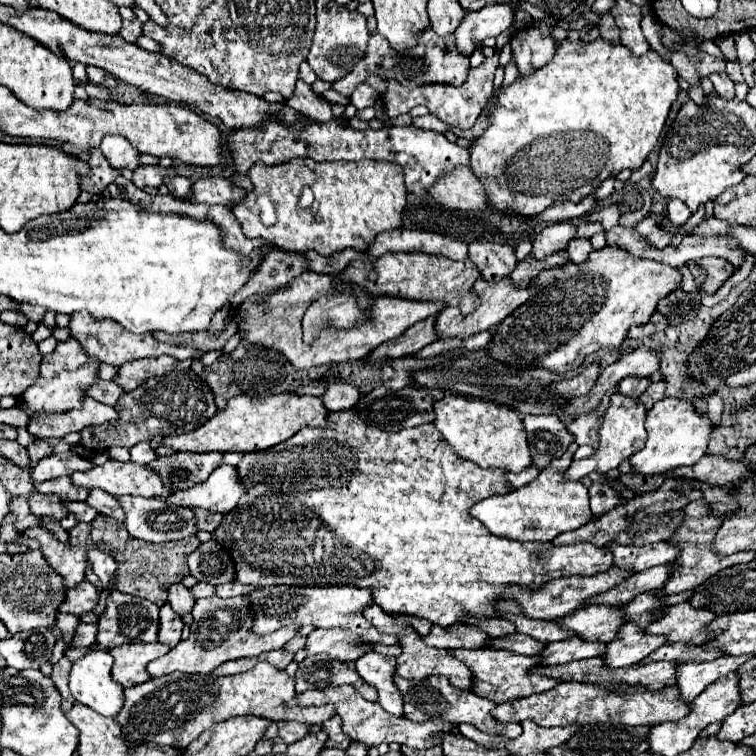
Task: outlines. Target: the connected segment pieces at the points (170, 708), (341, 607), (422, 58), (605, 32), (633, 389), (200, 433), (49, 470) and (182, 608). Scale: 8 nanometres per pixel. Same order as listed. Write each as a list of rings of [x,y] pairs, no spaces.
[[[258,663],[254,669],[232,677],[216,677],[212,673],[170,673],[164,677],[154,677],[152,681],[138,687],[126,689],[126,703],[116,721],[120,721],[130,741],[154,741],[158,745],[174,745],[186,749],[202,731],[206,731],[214,723],[222,723],[238,715],[256,715],[270,721],[298,721],[308,725],[320,725],[336,715],[336,709],[332,705],[284,705],[288,699],[294,697],[294,677],[270,663]]]
[[[276,585],[276,587],[266,587],[258,589],[252,595],[248,595],[252,607],[254,607],[254,633],[256,635],[266,635],[272,633],[286,623],[298,623],[298,625],[314,625],[322,629],[350,629],[356,635],[364,635],[372,639],[374,643],[384,643],[386,645],[398,645],[398,635],[382,635],[378,633],[362,615],[364,607],[372,605],[372,591],[370,589],[360,589],[356,585],[334,585],[334,587],[290,587],[290,585]]]
[[[428,27],[422,33],[418,33],[416,39],[418,41],[416,41],[414,47],[408,47],[406,51],[394,51],[386,43],[386,39],[382,35],[372,33],[364,59],[358,63],[358,67],[354,71],[350,71],[350,75],[346,75],[346,77],[342,77],[342,79],[338,79],[334,83],[334,91],[338,91],[344,97],[350,97],[352,91],[356,89],[356,85],[364,83],[370,75],[378,75],[378,77],[384,77],[384,79],[398,81],[402,87],[408,87],[408,89],[414,89],[414,87],[420,87],[420,85],[428,85],[428,83],[430,85],[432,83],[436,83],[436,85],[440,83],[440,85],[458,87],[458,85],[462,85],[466,81],[468,69],[470,69],[470,61],[456,47],[456,37],[454,35],[440,37]]]
[[[610,13],[600,15],[600,25],[598,25],[598,29],[600,29],[600,37],[602,37],[604,41],[608,41],[610,45],[620,43],[620,39],[618,39],[618,27],[616,27],[614,17],[612,17]]]
[[[628,375],[628,377],[622,379],[622,383],[620,383],[620,393],[626,393],[626,395],[630,395],[630,397],[640,397],[650,383],[652,383],[650,377]]]
[[[282,393],[282,395],[266,395],[266,397],[248,397],[238,395],[232,397],[226,409],[218,411],[214,419],[204,423],[192,433],[184,435],[168,435],[164,437],[164,445],[172,447],[174,451],[192,451],[192,453],[206,453],[206,451],[262,451],[274,447],[292,435],[296,435],[302,427],[326,427],[328,409],[324,407],[322,397],[312,395],[296,395],[296,393]]]
[[[74,451],[54,453],[54,455],[42,459],[32,469],[32,479],[34,481],[48,481],[48,479],[56,479],[62,475],[72,475],[74,471],[88,471],[92,467],[94,467],[92,461],[76,455]]]
[[[174,585],[168,591],[168,603],[174,607],[178,615],[186,615],[194,607],[194,595],[184,585]]]

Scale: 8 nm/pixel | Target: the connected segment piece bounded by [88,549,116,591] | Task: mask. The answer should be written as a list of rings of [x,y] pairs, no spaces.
[[[92,549],[90,553],[88,553],[88,561],[90,561],[90,565],[92,565],[92,571],[100,577],[100,581],[104,583],[104,587],[108,587],[110,591],[114,589],[114,587],[110,587],[110,579],[112,579],[112,575],[114,575],[114,571],[116,571],[116,561],[110,557],[110,555],[106,555],[106,553],[102,553],[102,551],[98,551],[98,549]]]

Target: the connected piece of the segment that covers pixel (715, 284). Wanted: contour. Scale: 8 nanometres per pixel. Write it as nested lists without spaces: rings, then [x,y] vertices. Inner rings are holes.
[[[706,257],[706,259],[698,261],[698,265],[708,271],[708,277],[702,285],[702,291],[708,295],[714,295],[724,285],[724,281],[736,271],[730,261],[720,259],[720,257]]]

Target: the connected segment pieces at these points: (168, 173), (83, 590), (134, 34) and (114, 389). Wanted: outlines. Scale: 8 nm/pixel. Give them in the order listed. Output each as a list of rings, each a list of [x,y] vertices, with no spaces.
[[[142,165],[142,167],[138,167],[138,171],[134,171],[134,185],[140,187],[140,189],[144,189],[144,187],[160,187],[164,177],[174,177],[174,175],[178,175],[174,171],[174,167],[164,169],[160,165],[156,165],[156,167],[152,167],[152,165],[144,167]]]
[[[82,581],[78,587],[68,591],[66,603],[62,605],[60,613],[72,613],[76,617],[80,617],[82,613],[90,613],[98,605],[98,597],[98,589],[92,583]]]
[[[122,7],[120,9],[120,15],[122,15],[122,31],[120,31],[120,37],[124,41],[128,41],[128,43],[136,43],[136,39],[142,37],[142,23],[134,15],[134,11],[128,9],[128,7]]]
[[[98,379],[96,385],[92,385],[88,389],[88,397],[94,397],[102,403],[108,403],[108,405],[116,405],[118,399],[124,395],[126,391],[118,385],[118,383],[112,383],[112,381],[102,381]]]

